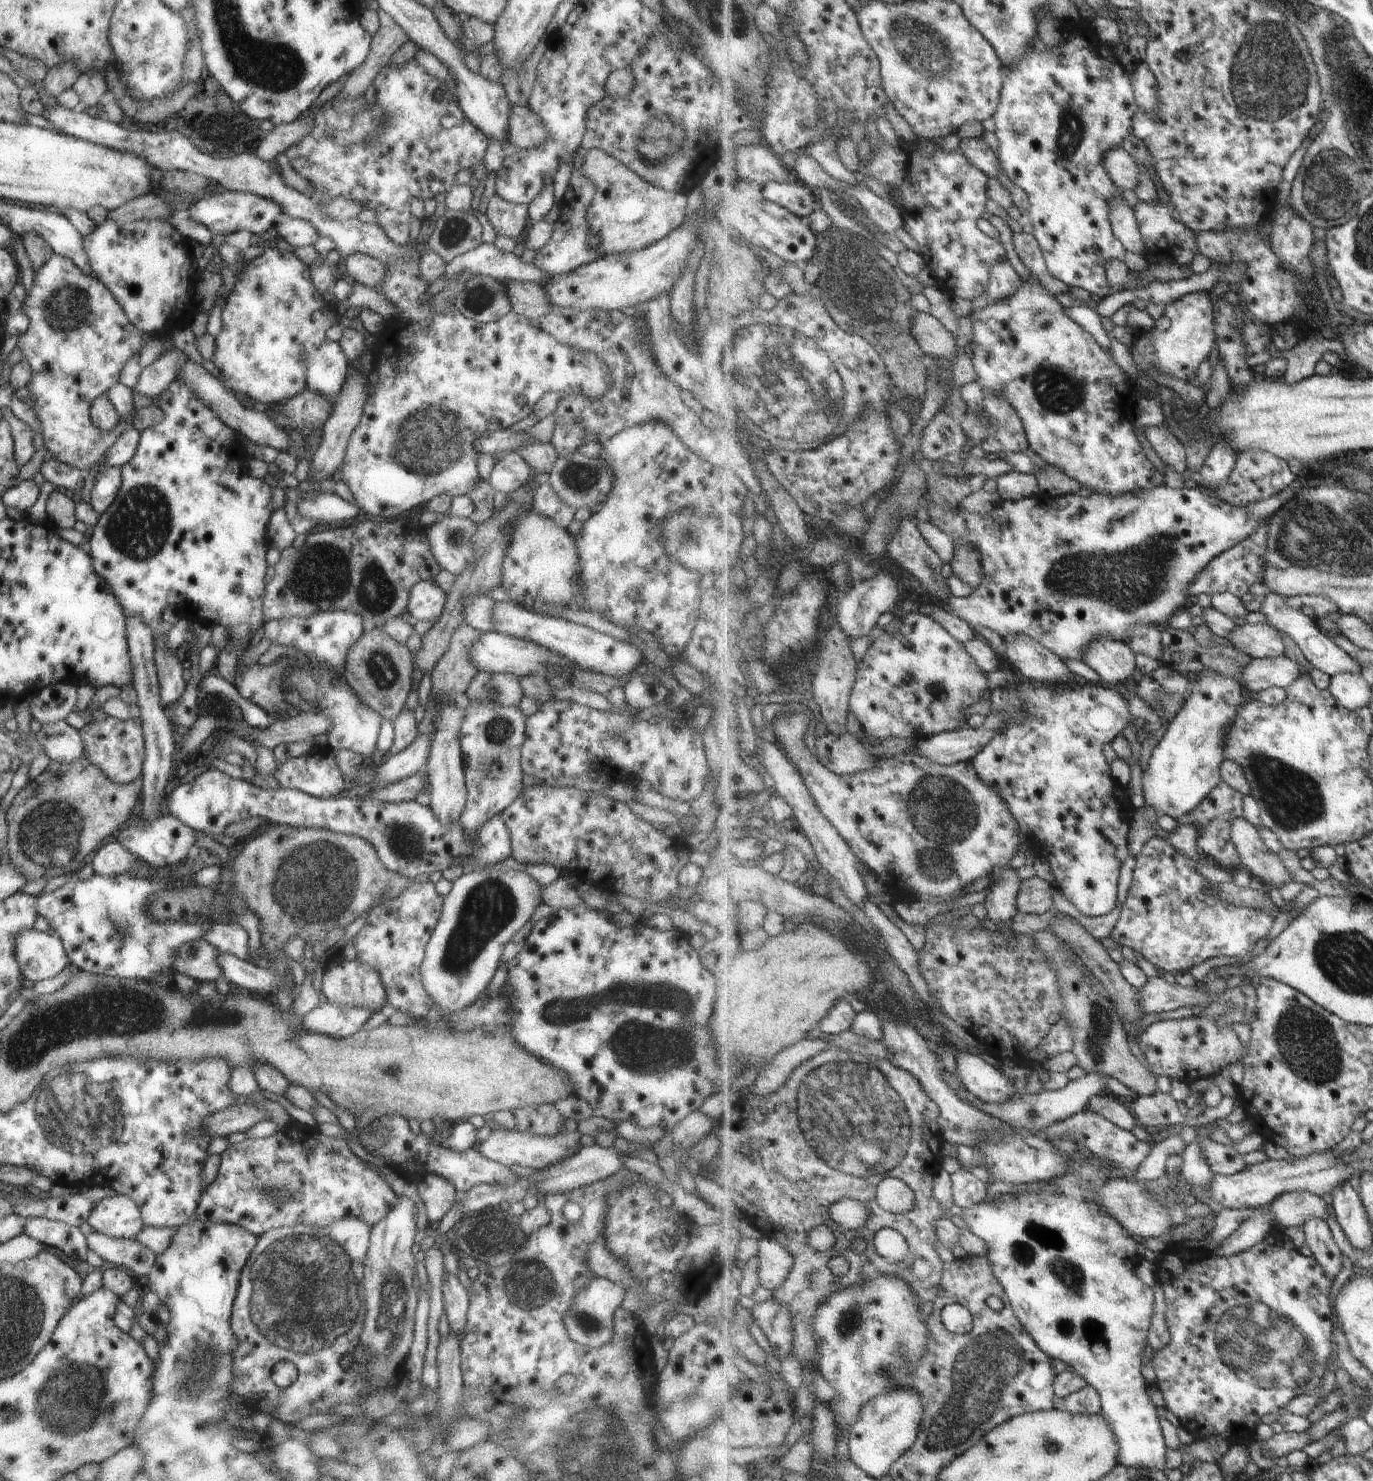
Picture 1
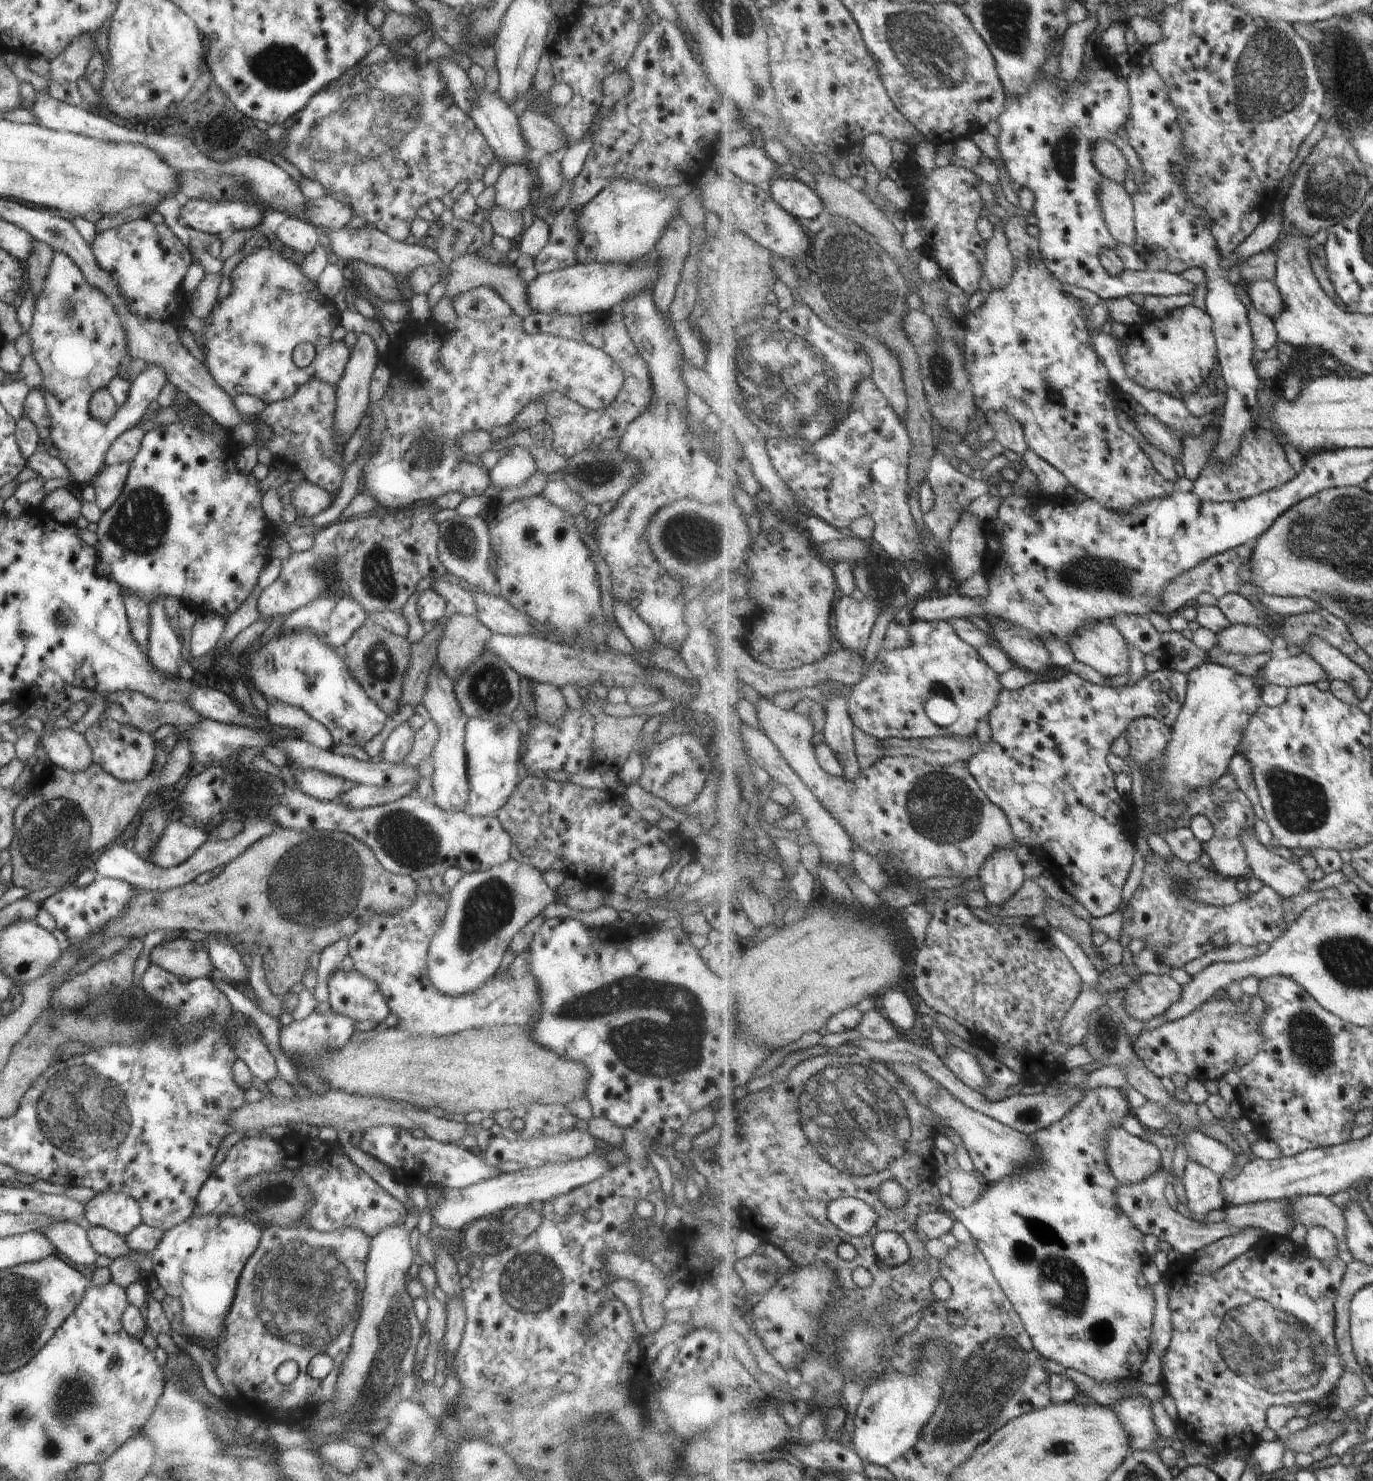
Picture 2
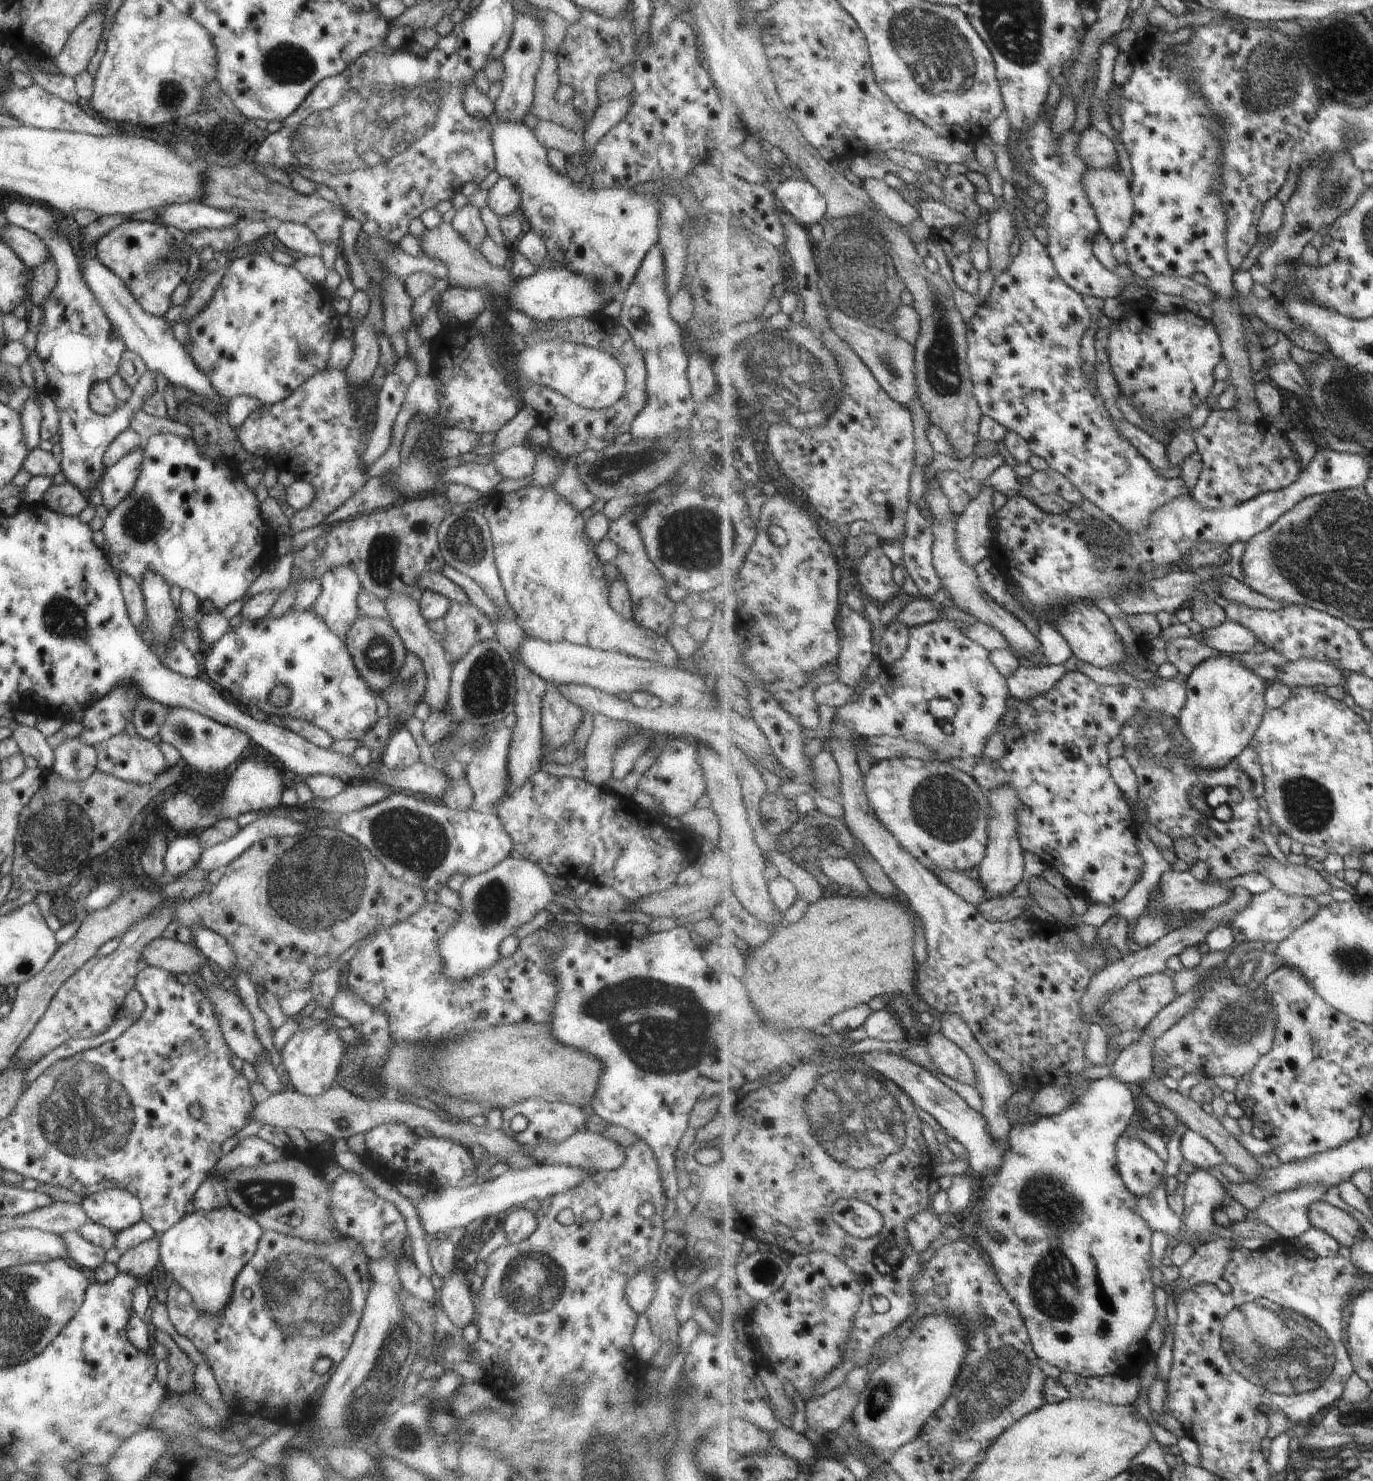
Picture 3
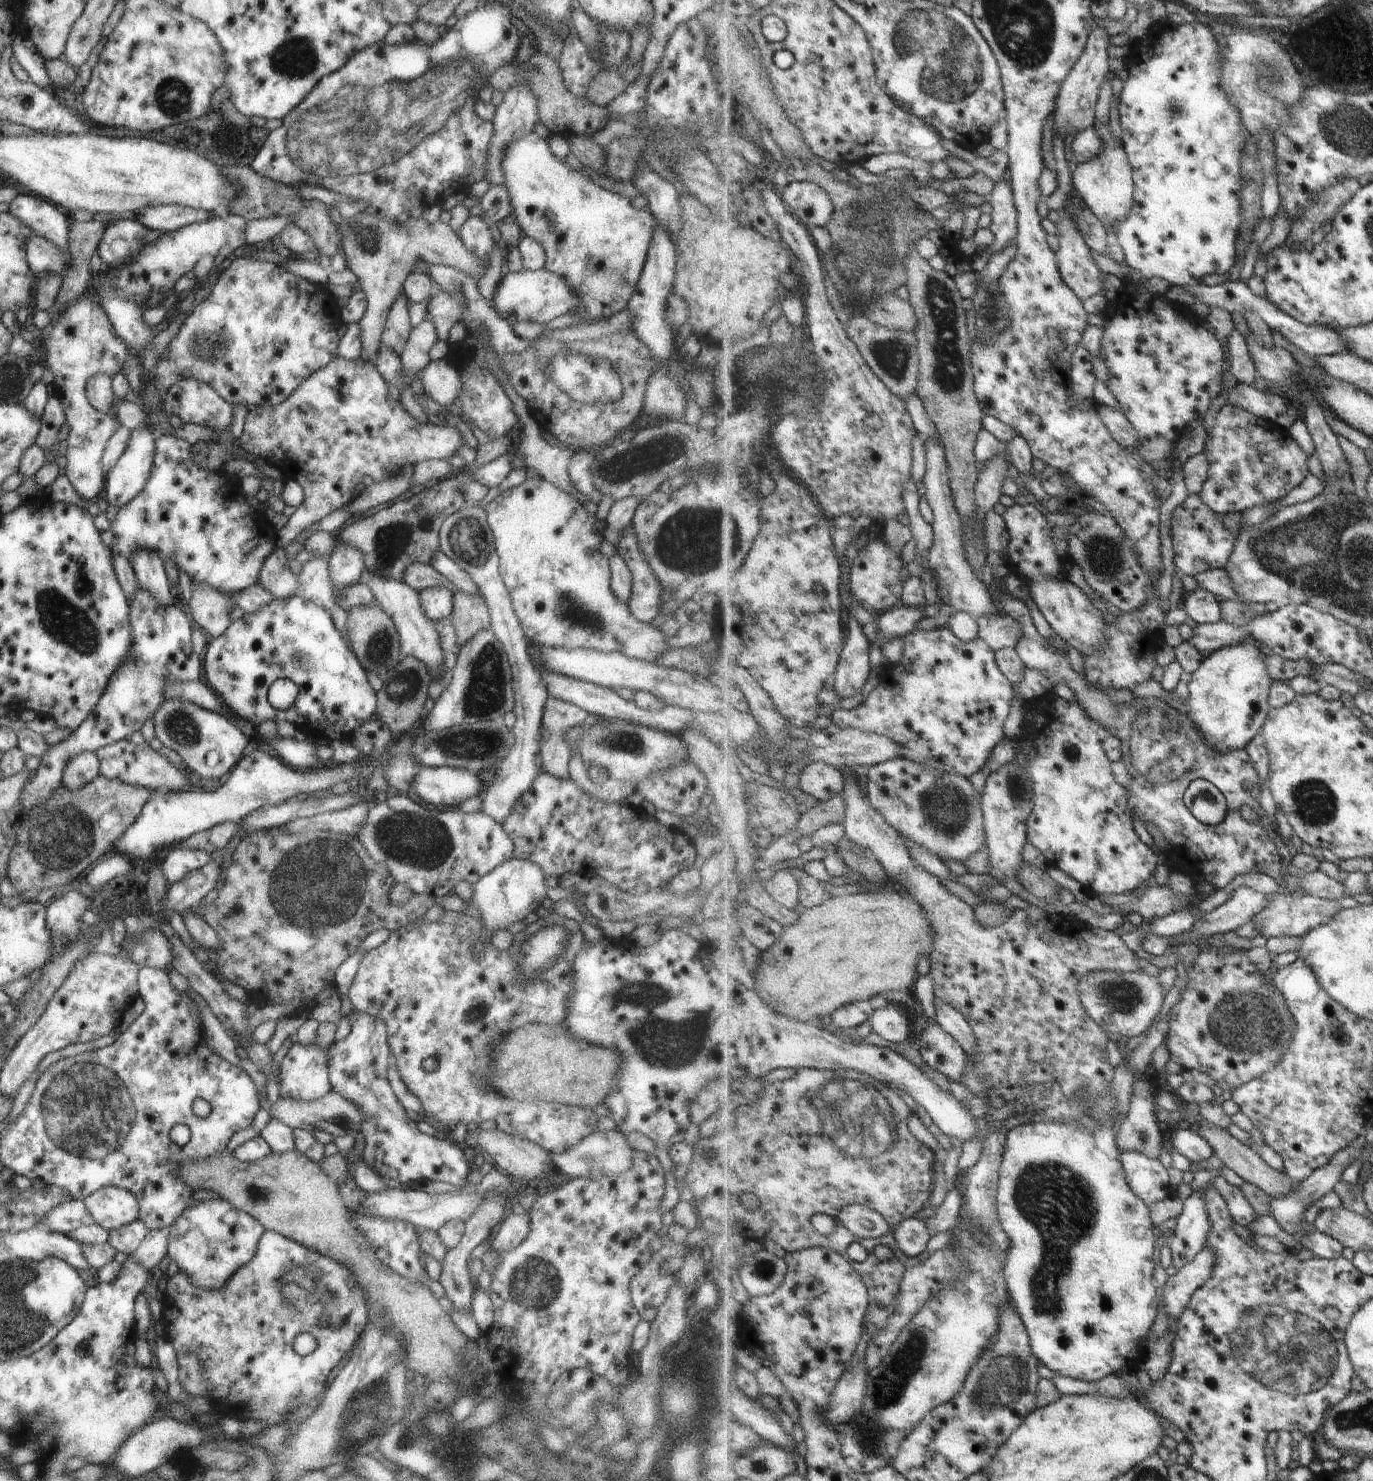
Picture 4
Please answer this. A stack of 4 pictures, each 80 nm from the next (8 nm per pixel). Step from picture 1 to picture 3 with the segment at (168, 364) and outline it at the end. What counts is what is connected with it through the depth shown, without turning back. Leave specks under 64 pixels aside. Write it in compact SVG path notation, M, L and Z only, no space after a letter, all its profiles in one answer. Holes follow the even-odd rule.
M13 200L3 208L4 220L8 224L22 227L34 233L44 244L55 266L55 283L47 298L41 302L42 317L33 329L35 353L41 360L46 375L45 394L53 400L57 410L57 433L61 454L61 474L75 489L91 491L103 474L102 456L107 446L123 430L129 429L131 416L141 410L143 398L155 392L157 372L146 371L130 388L131 395L123 404L107 416L93 413L88 406L88 394L95 382L108 381L118 373L121 354L126 350L121 336L115 334L111 320L103 306L97 302L93 292L82 280L78 260L65 236L53 230L59 223L57 213L44 205Z

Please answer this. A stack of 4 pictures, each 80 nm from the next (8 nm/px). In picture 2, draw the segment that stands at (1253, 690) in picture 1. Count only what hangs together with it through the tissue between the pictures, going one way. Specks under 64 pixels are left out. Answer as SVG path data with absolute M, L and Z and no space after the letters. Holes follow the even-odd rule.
M1307 653L1289 657L1285 660L1273 659L1267 662L1260 671L1258 683L1266 685L1278 685L1289 690L1305 684L1317 684L1321 680L1333 680L1325 672L1321 664L1317 664Z

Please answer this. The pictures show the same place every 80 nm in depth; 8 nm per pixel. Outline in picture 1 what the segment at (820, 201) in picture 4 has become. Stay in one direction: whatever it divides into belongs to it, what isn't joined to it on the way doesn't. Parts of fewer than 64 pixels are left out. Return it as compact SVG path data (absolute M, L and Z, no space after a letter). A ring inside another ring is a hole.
M769 182L762 187L767 200L779 204L792 214L805 218L818 209L818 200L815 191L807 188L801 182L781 183Z

